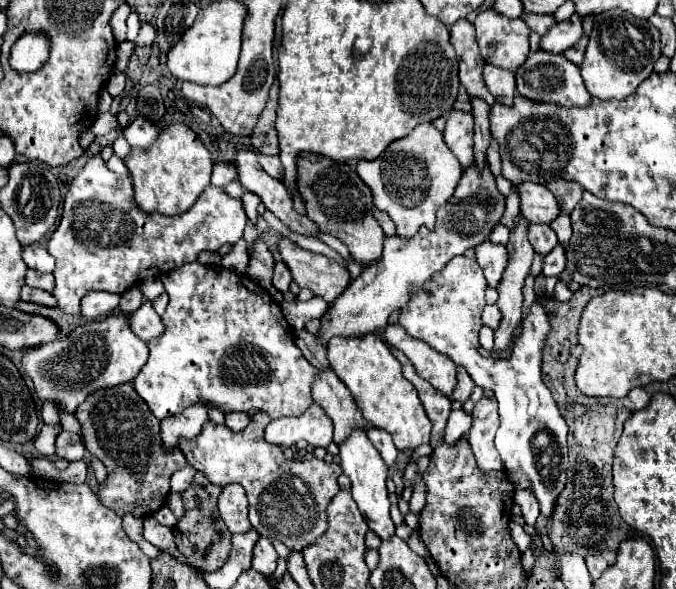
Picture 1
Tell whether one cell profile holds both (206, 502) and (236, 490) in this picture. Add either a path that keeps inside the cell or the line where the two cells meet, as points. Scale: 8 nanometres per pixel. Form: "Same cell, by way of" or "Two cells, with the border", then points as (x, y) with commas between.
Two cells, with the border (223, 488), (217, 506), (220, 517), (224, 520), (231, 534)

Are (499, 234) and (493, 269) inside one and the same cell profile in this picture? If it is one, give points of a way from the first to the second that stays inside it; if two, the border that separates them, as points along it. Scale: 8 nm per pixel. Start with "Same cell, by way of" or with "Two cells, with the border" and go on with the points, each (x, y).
Two cells, with the border (487, 240), (490, 241), (490, 243), (495, 243), (496, 245), (506, 246)

